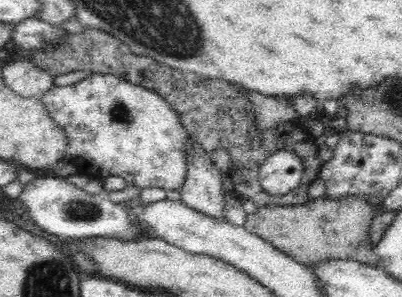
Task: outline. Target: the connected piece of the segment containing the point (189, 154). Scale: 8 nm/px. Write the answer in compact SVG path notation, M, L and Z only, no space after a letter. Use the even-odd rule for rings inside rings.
M191 137L186 141L187 177L178 189L181 200L189 208L204 213L213 219L224 217L222 214L223 195L221 171L214 159L213 152L204 150L200 142Z

